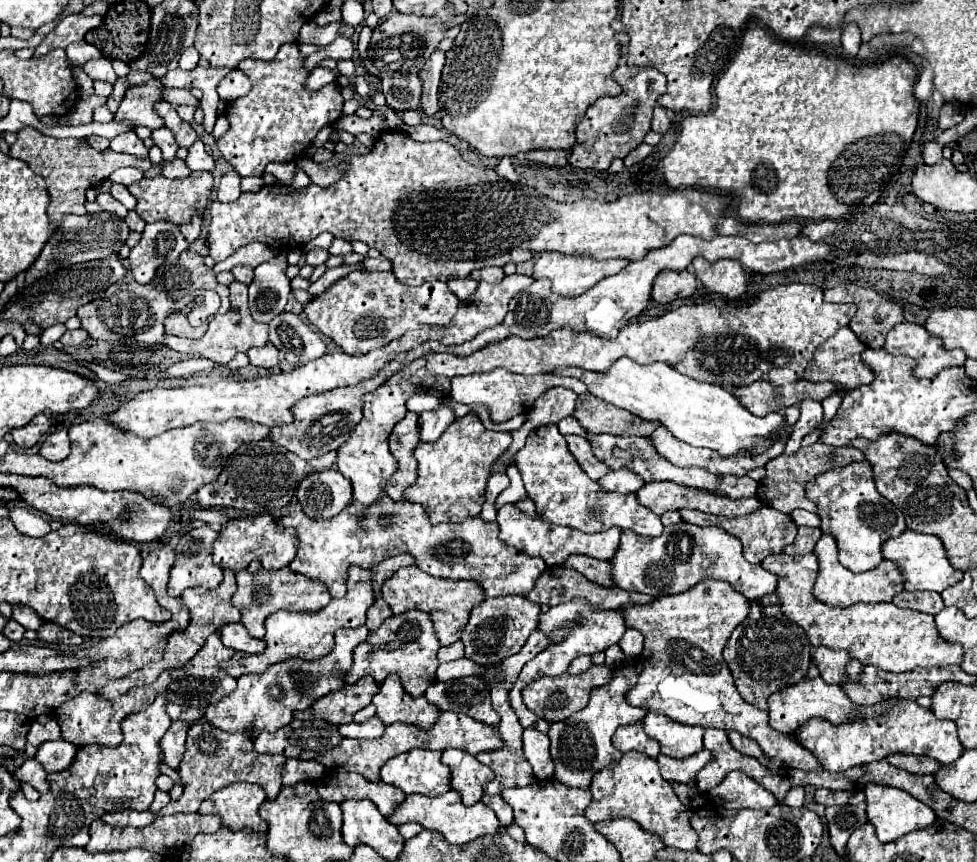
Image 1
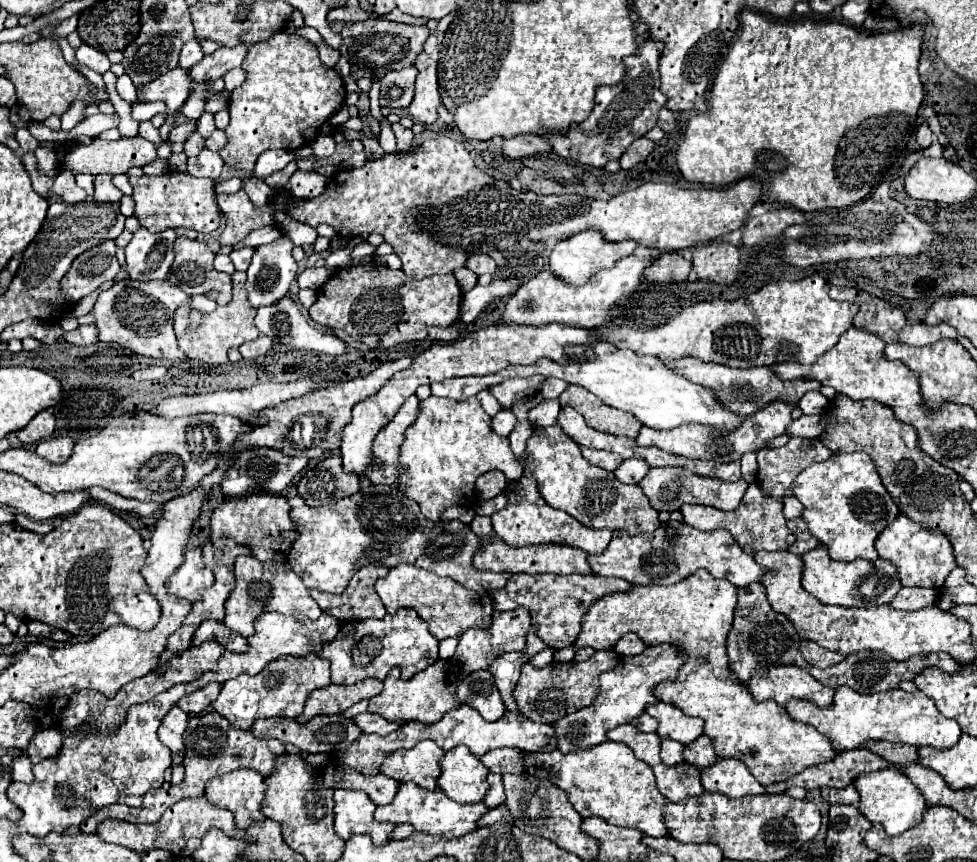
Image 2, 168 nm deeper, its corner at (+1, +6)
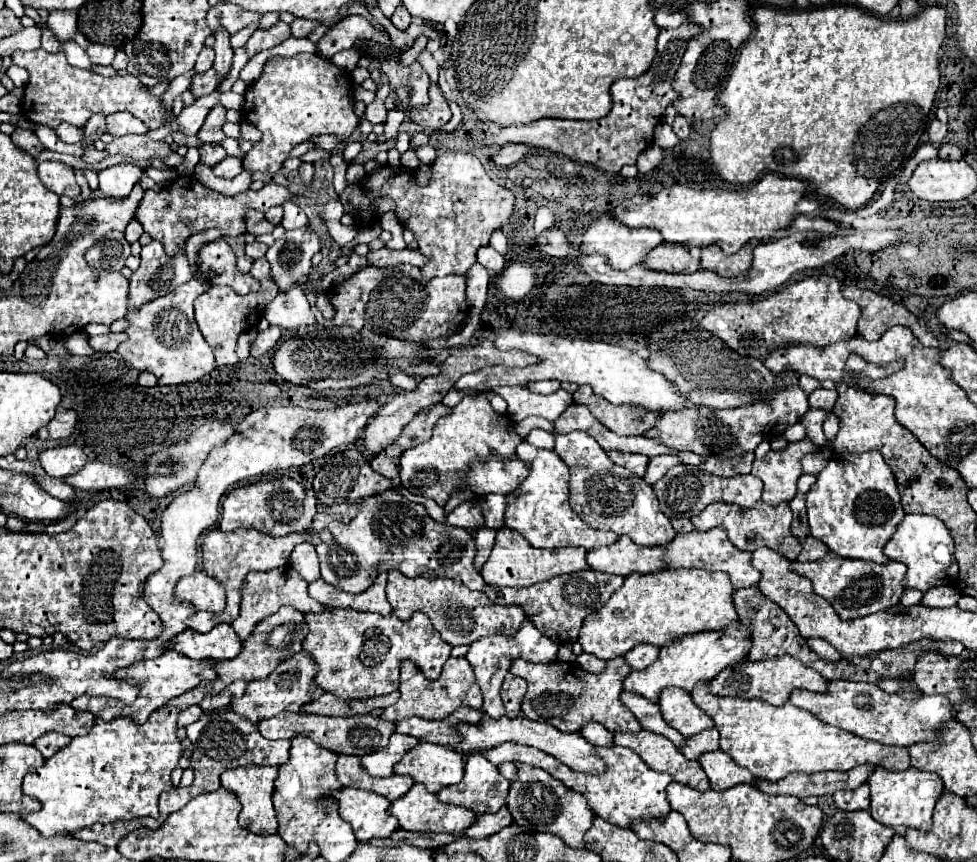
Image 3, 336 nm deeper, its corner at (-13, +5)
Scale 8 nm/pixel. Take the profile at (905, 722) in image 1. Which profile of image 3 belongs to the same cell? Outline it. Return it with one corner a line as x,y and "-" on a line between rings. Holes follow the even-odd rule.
828,681
824,693
812,693
806,689
794,689
788,703
810,711
822,723
850,731
856,737
880,741
882,745
910,747
920,741
932,741
942,723
954,721
952,705
944,695
920,695
918,699
902,699
900,695
884,693
874,683
862,681

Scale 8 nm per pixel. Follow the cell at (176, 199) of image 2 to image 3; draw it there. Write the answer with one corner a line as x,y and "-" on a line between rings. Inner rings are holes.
186,175
186,177
178,177
176,181
166,185
160,193
146,191
144,199
140,201
140,205
136,209
134,219
140,221
144,231
154,241
160,241
164,245
164,251
168,257
174,257
178,251
184,251
182,245
186,243
186,239
190,235
212,229
212,227
220,229
226,237
244,235
246,233
244,217
250,209
266,213
270,207
282,205
290,197
292,197
292,193
286,187
274,185
274,183
264,185
260,191
244,191
234,197
224,197
222,193
204,187
194,175

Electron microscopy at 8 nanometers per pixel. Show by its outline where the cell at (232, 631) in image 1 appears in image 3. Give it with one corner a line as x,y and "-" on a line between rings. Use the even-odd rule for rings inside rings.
218,625
214,631
198,633
198,631
182,631
170,643
166,649
174,649
176,653
190,657
190,659
234,659
236,653
240,653
240,639
234,633
230,625

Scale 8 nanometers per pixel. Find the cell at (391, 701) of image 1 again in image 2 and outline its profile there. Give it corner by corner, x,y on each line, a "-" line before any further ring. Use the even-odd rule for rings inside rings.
442,660
432,664
432,668
418,672
412,680
402,680
400,668
392,668
388,672
388,676
384,678
384,690
378,696
370,698
368,712
380,714
388,722
398,722
398,724
412,722
412,720
422,722
422,724
432,724
432,722
440,720
444,716
444,712
458,706
458,700
454,698
456,682
458,682
458,676
452,670
450,662
442,662

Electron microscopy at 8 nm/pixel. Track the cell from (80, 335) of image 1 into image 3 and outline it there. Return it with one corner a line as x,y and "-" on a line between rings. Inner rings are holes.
106,333
98,337
90,337
90,347
94,347
100,353
112,353
118,349
122,341
126,341
124,333

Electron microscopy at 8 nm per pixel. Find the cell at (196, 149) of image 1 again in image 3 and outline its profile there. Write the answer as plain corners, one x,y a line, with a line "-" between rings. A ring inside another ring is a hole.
226,157
222,163
214,165
214,175
222,179
234,179
242,171
242,161
238,157

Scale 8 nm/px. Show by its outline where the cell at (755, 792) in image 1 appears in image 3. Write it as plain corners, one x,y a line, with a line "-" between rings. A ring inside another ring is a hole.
722,749
702,753
698,757
698,763
706,771
706,775
710,779
710,787
714,791
726,791
726,789
730,789
734,785
754,781
754,775
748,769
736,765
732,761
732,757
726,755

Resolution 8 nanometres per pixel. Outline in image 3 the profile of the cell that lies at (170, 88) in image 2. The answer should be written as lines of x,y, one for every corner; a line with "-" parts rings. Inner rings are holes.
210,69
210,71
206,71
206,73
196,73
194,75
194,79
192,79
192,87
190,87
190,91
196,95
196,97
202,97
202,95
208,95
208,93
212,93
216,87
218,87
218,73
214,71
214,69

